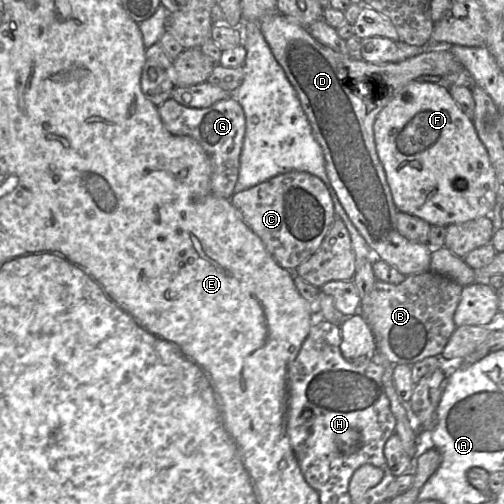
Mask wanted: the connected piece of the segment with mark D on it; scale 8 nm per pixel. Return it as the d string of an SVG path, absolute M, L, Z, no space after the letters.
M280 13L263 19L259 22L259 28L277 63L282 67L296 92L311 127L312 135L323 151L326 173L343 209L367 245L373 250L376 259L383 260L404 276L428 272L432 248L428 243L410 241L398 232L398 210L375 148L373 125L377 115L394 96L393 93L391 97L388 96L373 106L370 97L374 97L375 90L369 86L357 88L355 85L357 83L355 74L361 74L361 70L355 65L366 61L358 56L341 55L321 45L306 28Z

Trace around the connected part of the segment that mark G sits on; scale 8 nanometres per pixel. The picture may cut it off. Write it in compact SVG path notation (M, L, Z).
M231 94L206 108L181 105L169 98L158 107L164 127L174 135L194 138L205 151L211 166L211 190L214 195L230 199L240 168L240 155L245 135L245 115L241 105Z

